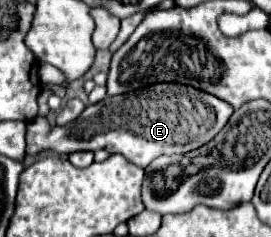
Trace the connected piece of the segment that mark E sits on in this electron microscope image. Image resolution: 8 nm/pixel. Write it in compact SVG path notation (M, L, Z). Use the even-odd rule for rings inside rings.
M154 84L146 90L122 96L106 96L102 102L86 106L84 112L66 126L50 128L48 120L38 116L28 124L26 142L28 154L40 150L54 150L58 154L72 154L80 150L108 150L122 154L132 164L146 168L162 154L186 154L210 142L230 120L234 108L216 96L194 90L182 84ZM96 130L106 130L98 132Z

